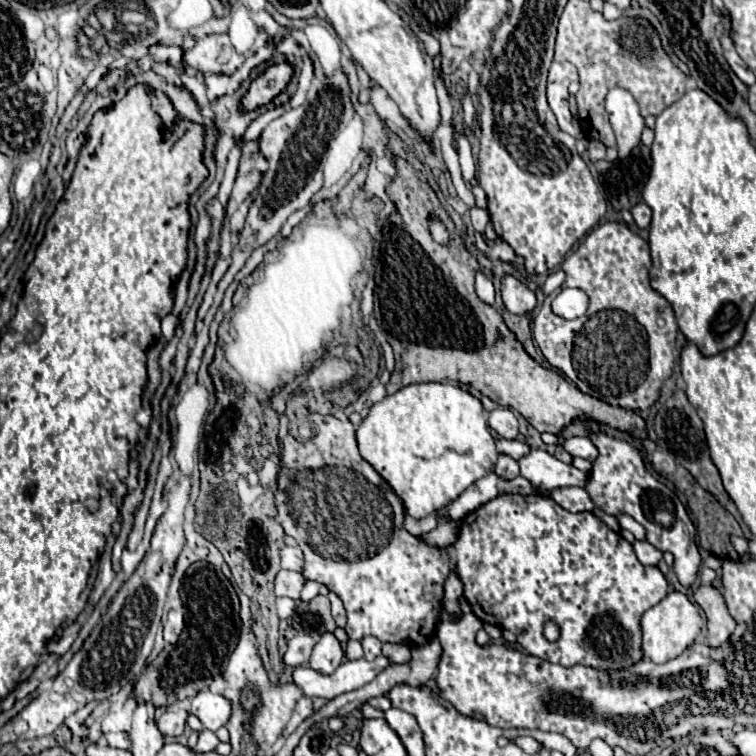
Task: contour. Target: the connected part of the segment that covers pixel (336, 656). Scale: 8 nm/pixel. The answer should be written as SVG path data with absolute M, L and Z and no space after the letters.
M324 634L314 646L308 666L312 670L318 670L320 674L332 674L342 664L342 660L344 660L344 652L340 642L334 638L334 634Z

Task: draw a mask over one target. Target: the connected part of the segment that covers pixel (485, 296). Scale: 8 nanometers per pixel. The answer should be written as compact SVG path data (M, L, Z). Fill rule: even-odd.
M482 272L476 274L476 294L478 294L478 298L482 298L482 302L494 306L494 286L492 286L492 280L486 274L482 274Z

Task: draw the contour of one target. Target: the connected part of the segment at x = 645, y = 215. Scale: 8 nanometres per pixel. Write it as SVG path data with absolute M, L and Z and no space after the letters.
M638 202L630 212L632 212L634 222L636 222L636 226L638 226L638 228L648 228L650 218L652 218L652 210L650 210L644 202Z

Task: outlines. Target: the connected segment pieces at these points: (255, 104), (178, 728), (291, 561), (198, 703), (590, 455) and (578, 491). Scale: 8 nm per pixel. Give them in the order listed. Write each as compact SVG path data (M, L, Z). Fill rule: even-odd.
M288 62L268 66L266 72L262 72L258 78L252 80L250 90L242 96L242 106L246 106L246 110L252 112L258 110L260 106L270 104L280 92L286 90L292 76L294 76L294 66Z
M170 706L166 708L166 712L160 716L158 720L158 730L164 734L164 736L180 736L184 732L184 726L186 726L186 720L188 720L188 712L180 706Z
M288 542L288 544L282 548L280 558L282 558L282 568L302 572L304 558L302 558L302 550L298 550L298 544L296 544L296 542Z
M202 690L190 700L188 712L194 714L204 724L204 728L214 732L228 722L230 702L220 694L212 694L208 690Z
M572 436L572 438L566 438L564 440L564 450L570 452L572 456L580 456L588 462L594 462L594 458L598 456L598 450L596 446L588 440L588 438L580 438L580 436Z
M568 486L562 490L550 490L548 494L556 504L560 504L568 512L586 512L586 510L590 512L590 510L594 510L594 502L590 500L590 496L586 494L584 488Z

